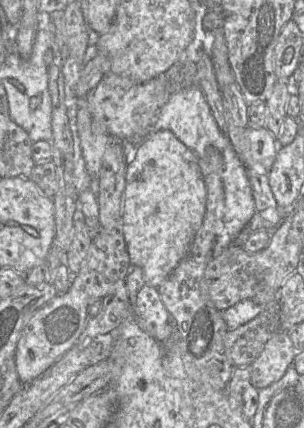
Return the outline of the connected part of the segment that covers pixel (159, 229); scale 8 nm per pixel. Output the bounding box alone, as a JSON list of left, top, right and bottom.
[122,130,207,289]

